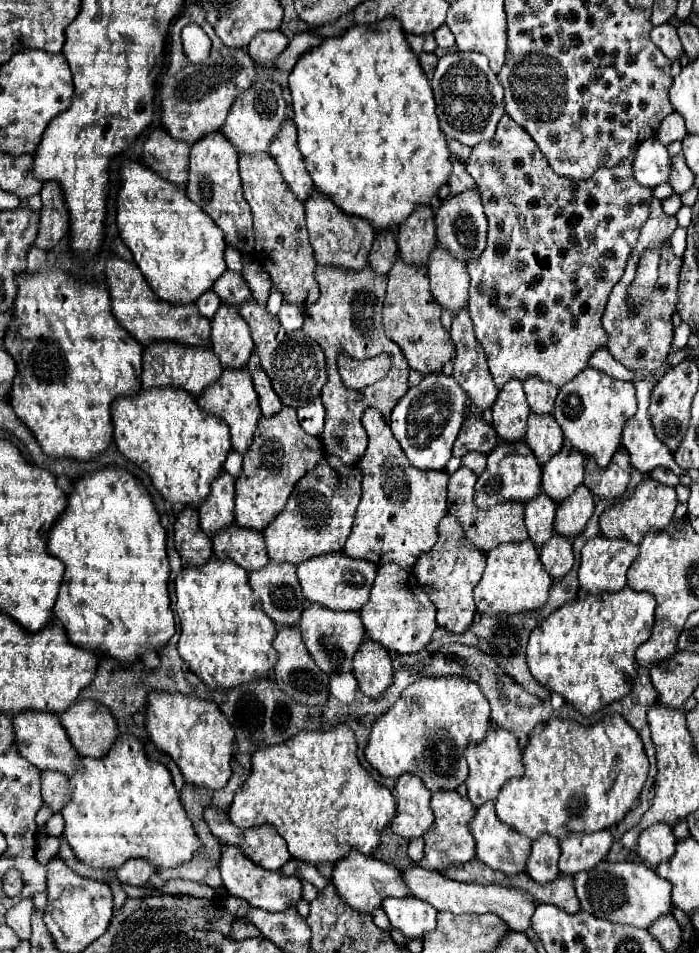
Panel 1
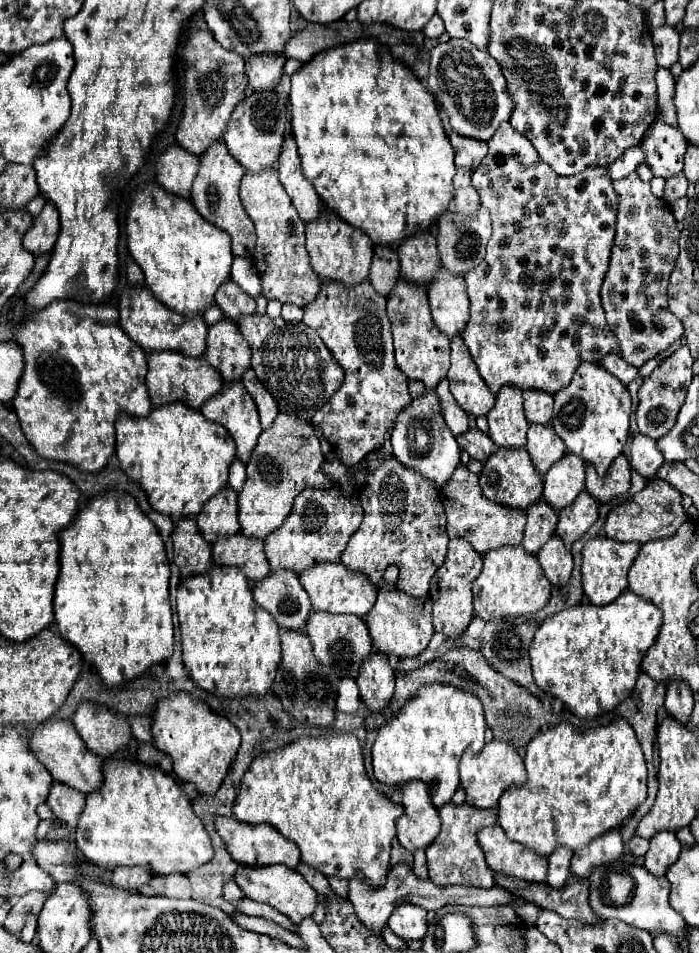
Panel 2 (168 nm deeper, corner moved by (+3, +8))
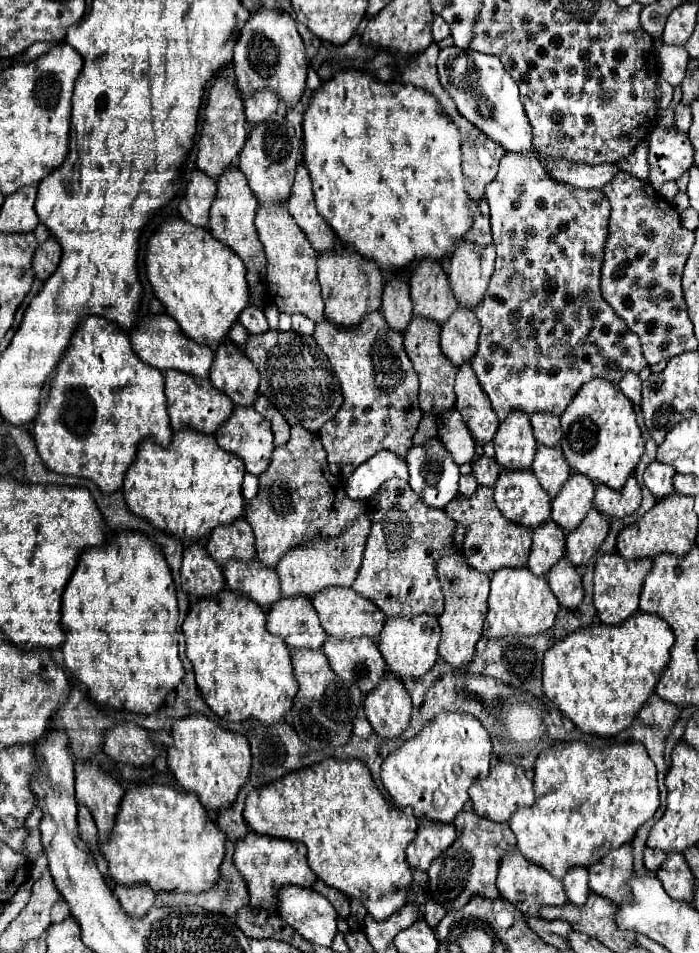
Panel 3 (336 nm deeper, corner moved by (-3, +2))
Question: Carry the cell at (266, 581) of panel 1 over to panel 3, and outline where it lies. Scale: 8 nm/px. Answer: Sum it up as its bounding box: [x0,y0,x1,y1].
[267,597,327,649]

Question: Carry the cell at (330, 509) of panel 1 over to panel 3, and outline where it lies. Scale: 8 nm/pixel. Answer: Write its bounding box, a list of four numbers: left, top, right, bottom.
[275,513,371,597]

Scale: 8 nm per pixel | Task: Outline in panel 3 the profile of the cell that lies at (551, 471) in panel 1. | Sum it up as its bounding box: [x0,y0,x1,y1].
[551,473,593,531]

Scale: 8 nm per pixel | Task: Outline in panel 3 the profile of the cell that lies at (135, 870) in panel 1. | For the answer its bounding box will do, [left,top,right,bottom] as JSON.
[115,885,155,917]

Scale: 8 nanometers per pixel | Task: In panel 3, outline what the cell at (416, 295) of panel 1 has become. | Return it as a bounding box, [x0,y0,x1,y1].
[403,317,457,417]

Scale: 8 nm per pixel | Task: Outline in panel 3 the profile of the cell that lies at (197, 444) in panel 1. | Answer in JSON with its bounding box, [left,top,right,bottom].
[123,429,243,543]

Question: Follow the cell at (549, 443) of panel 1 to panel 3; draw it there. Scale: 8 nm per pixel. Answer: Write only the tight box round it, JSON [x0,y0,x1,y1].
[531,445,571,495]

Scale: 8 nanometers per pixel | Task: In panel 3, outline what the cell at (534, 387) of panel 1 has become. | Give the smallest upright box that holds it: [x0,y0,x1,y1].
[531,411,561,447]

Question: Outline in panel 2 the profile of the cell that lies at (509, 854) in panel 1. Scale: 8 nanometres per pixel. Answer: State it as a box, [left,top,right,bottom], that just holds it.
[477,825,547,883]

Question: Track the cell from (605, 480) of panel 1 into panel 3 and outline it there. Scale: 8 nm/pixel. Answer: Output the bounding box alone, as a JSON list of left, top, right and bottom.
[595,475,641,517]

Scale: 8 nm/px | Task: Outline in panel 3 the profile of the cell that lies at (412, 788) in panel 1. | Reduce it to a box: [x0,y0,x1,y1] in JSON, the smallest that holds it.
[407,817,455,871]

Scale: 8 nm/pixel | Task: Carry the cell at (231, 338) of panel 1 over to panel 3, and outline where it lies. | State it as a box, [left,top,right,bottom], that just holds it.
[209,339,259,405]

